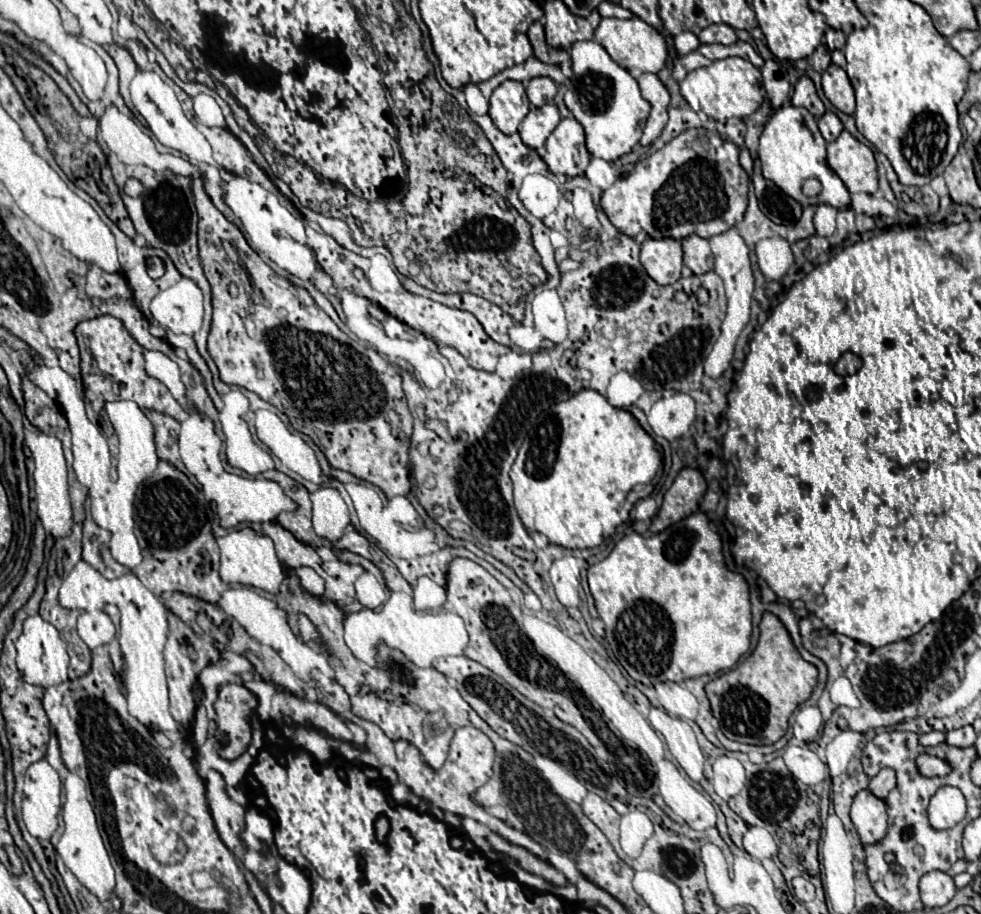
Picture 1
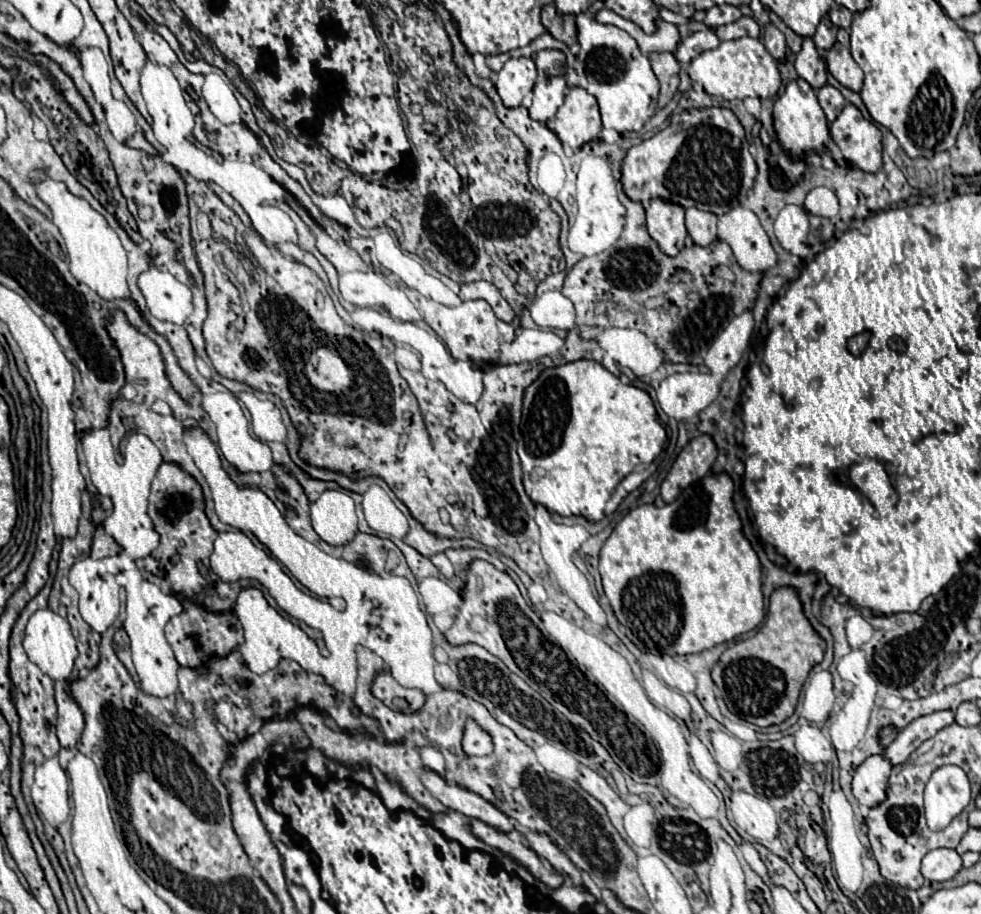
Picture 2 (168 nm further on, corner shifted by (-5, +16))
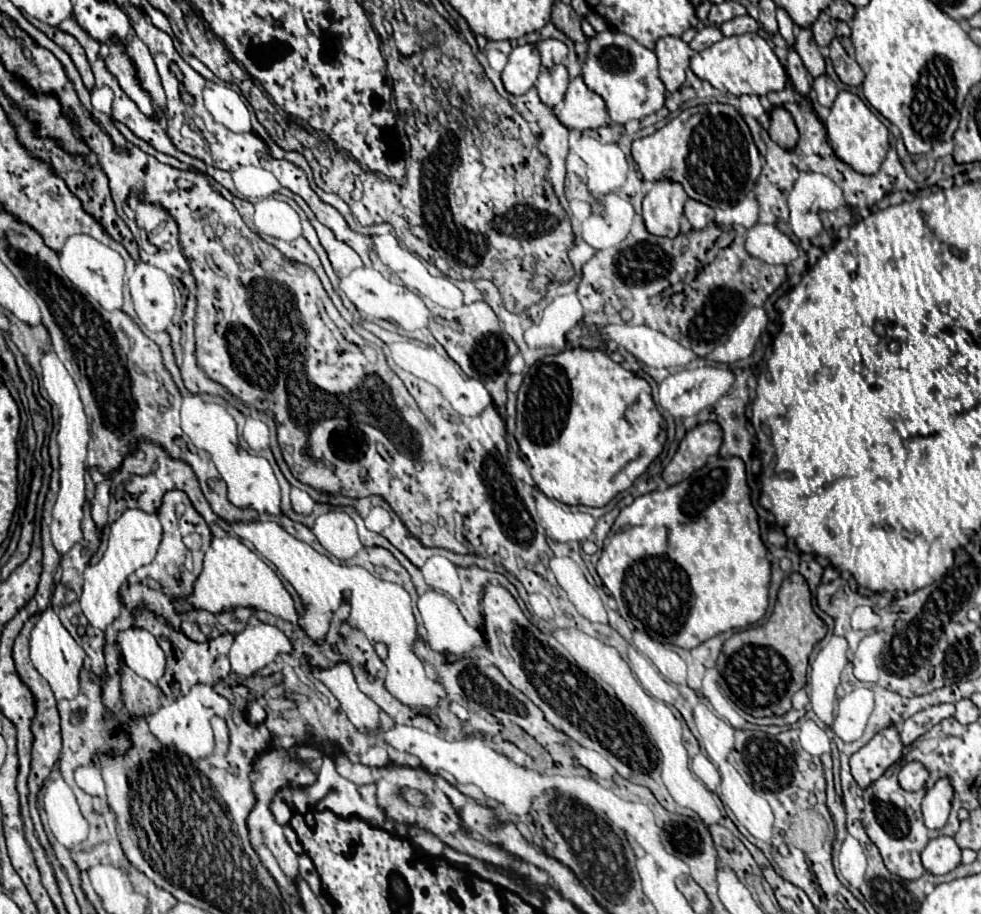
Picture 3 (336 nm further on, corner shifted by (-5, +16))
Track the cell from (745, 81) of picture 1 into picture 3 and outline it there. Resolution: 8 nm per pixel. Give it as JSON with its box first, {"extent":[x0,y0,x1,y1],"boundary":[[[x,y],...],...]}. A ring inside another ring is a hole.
{"extent":[691,34,787,96],"boundary":[[[743,34],[743,36],[729,36],[721,42],[713,44],[711,48],[705,48],[703,52],[697,52],[691,58],[691,70],[701,80],[709,82],[713,88],[725,92],[725,94],[757,94],[765,96],[769,92],[779,92],[785,88],[787,74],[781,62],[777,60],[773,48],[767,44],[767,40],[759,34]]]}

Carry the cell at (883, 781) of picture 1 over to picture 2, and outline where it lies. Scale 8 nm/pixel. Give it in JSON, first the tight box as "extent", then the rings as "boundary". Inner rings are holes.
{"extent":[885,710,955,766],"boundary":[[[939,710],[927,716],[921,716],[917,720],[913,720],[911,724],[907,724],[897,738],[885,748],[885,758],[891,760],[893,766],[897,764],[905,764],[905,760],[909,758],[909,754],[927,738],[931,738],[933,734],[937,734],[941,728],[949,726],[955,722],[955,714],[953,710]]]}

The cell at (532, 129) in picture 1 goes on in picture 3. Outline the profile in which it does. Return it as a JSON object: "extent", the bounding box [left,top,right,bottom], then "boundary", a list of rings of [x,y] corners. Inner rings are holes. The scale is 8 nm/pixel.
{"extent":[535,64,569,108],"boundary":[[[559,64],[553,68],[541,68],[541,74],[535,82],[535,88],[537,88],[541,102],[549,108],[555,108],[557,104],[563,102],[567,84],[569,84],[567,68],[563,64]]]}

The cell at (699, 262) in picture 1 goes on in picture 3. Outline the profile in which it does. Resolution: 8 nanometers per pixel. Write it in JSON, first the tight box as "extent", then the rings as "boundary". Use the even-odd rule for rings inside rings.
{"extent":[685,200,715,230],"boundary":[[[687,200],[685,216],[687,216],[689,224],[693,226],[693,230],[703,230],[715,220],[715,210],[697,200]]]}

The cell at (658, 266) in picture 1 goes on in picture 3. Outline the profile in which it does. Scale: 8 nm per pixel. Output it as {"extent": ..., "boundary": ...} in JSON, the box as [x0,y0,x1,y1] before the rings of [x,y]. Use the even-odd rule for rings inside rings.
{"extent":[643,180,689,238],"boundary":[[[659,180],[643,198],[643,220],[651,234],[675,238],[681,232],[683,206],[689,200],[679,184]]]}

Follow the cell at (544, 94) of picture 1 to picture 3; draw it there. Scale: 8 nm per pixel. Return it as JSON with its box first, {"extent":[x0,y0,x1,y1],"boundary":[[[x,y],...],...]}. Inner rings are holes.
{"extent":[537,40,567,68],"boundary":[[[543,40],[537,44],[537,50],[541,54],[541,64],[545,68],[557,66],[567,58],[567,46],[561,40]]]}

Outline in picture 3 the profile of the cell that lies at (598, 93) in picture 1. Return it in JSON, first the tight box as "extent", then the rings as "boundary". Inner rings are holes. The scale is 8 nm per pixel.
{"extent":[581,28,665,124],"boundary":[[[613,28],[589,38],[581,76],[587,88],[605,100],[607,112],[615,124],[643,120],[645,116],[657,112],[665,102],[665,86],[659,80],[657,56],[653,50]]]}

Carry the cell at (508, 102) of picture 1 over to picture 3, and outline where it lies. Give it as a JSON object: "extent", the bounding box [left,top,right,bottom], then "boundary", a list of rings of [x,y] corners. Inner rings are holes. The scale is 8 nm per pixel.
{"extent":[501,44,541,96],"boundary":[[[525,44],[517,46],[509,54],[509,62],[501,72],[501,80],[509,94],[523,96],[535,84],[539,72],[541,72],[539,52],[533,44]]]}

